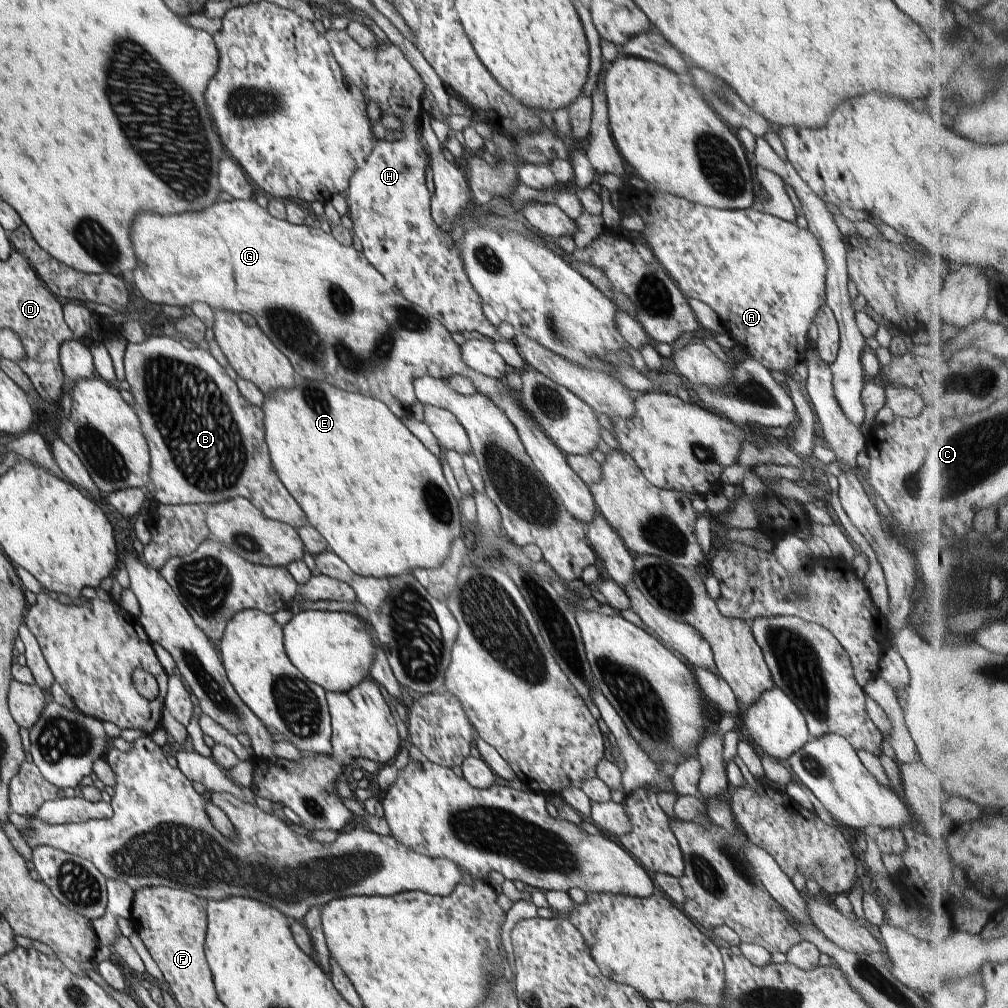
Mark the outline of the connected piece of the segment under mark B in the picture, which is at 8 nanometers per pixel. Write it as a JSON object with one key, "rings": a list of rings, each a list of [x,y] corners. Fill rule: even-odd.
{"rings":[[[179,336],[174,338],[149,338],[137,343],[128,343],[125,349],[123,357],[123,366],[126,371],[126,381],[130,385],[130,393],[132,394],[136,404],[134,404],[134,410],[142,422],[142,430],[144,430],[144,437],[149,448],[150,454],[150,489],[154,492],[154,500],[160,504],[166,505],[182,505],[198,503],[201,506],[208,504],[214,504],[214,502],[222,502],[222,500],[232,500],[232,498],[246,498],[254,504],[255,508],[258,508],[259,512],[262,512],[267,518],[288,524],[294,529],[301,528],[309,524],[306,514],[302,511],[302,508],[296,503],[296,500],[290,495],[290,492],[286,490],[284,484],[280,482],[278,474],[274,472],[272,468],[272,462],[270,462],[270,456],[267,454],[267,446],[264,442],[264,413],[262,409],[254,404],[250,404],[244,396],[240,393],[235,381],[228,376],[226,370],[218,364],[216,358],[211,356],[208,348],[204,345],[188,350],[184,348],[179,342]]]}

